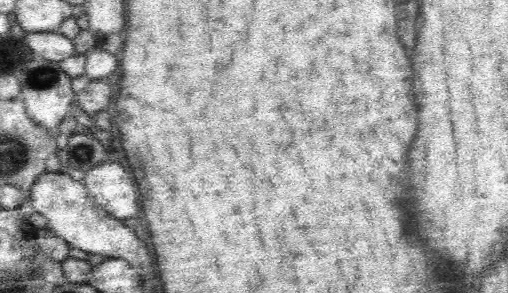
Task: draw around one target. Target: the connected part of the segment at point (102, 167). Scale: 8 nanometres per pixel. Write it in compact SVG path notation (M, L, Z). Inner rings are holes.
M103 161L91 167L82 179L96 205L114 219L123 221L139 213L139 189L133 181L115 161Z

